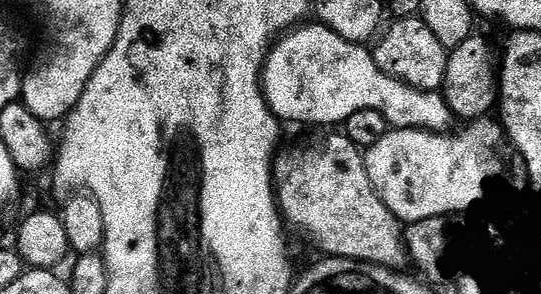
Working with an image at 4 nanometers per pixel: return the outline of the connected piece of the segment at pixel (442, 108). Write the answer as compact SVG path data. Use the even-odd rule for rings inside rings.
M312 23L282 35L263 65L263 95L278 120L341 126L359 110L379 110L393 128L425 128L429 132L448 129L449 103L440 91L424 92L388 76L379 70L365 44L353 44L324 24Z

